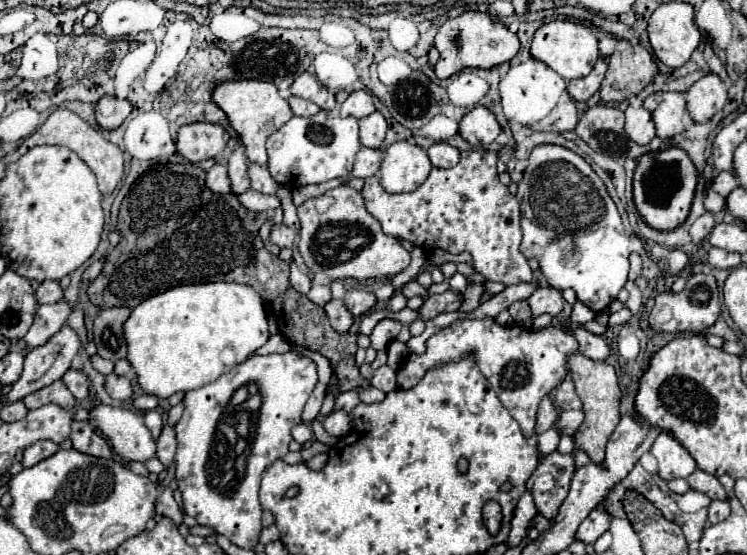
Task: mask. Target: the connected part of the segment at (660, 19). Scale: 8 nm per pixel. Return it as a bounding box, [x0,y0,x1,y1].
[648,1,702,67]

